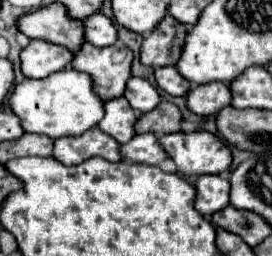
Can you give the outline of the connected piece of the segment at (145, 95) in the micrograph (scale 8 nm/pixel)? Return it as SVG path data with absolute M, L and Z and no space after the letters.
M130 78L124 98L130 102L130 106L136 112L150 112L160 104L158 90L144 78Z

